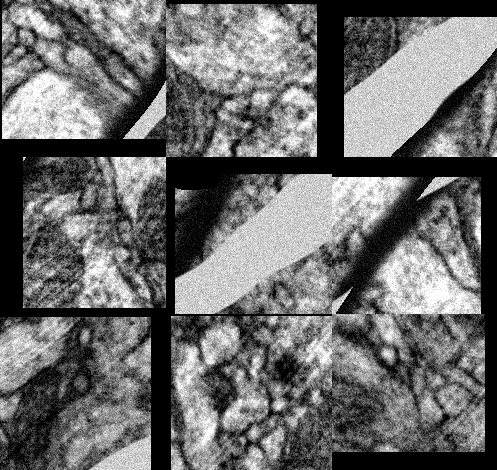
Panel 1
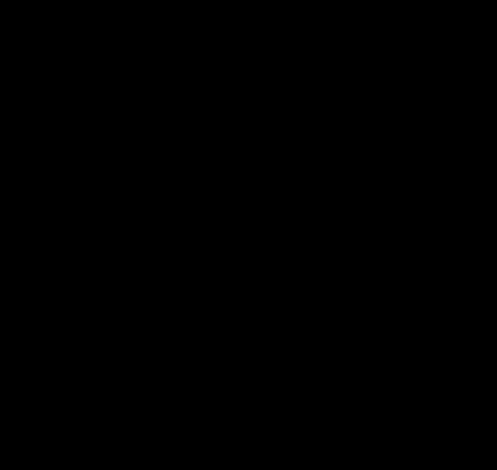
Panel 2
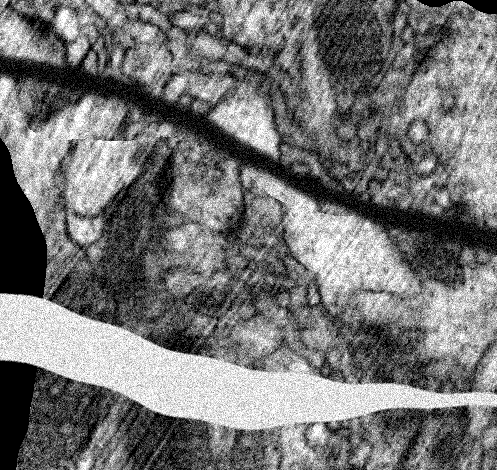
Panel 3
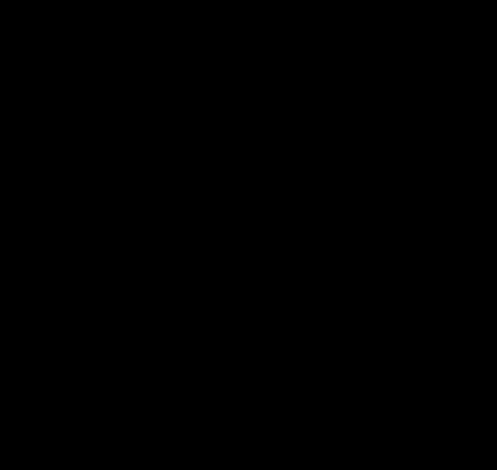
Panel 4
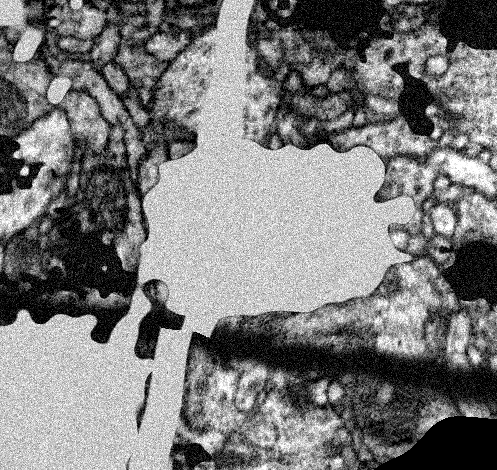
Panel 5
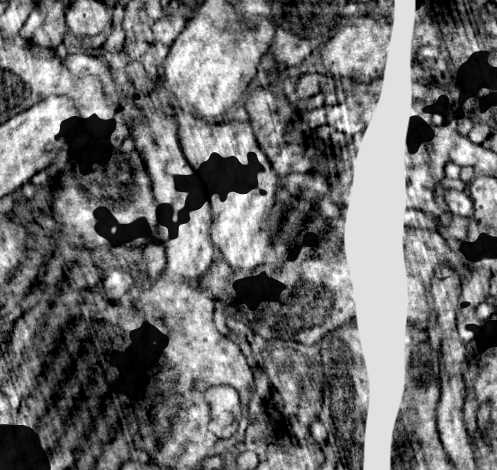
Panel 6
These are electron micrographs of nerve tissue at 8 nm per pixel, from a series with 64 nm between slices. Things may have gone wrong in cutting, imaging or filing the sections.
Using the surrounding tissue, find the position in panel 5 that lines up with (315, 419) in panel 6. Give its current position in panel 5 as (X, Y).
(335, 384)

